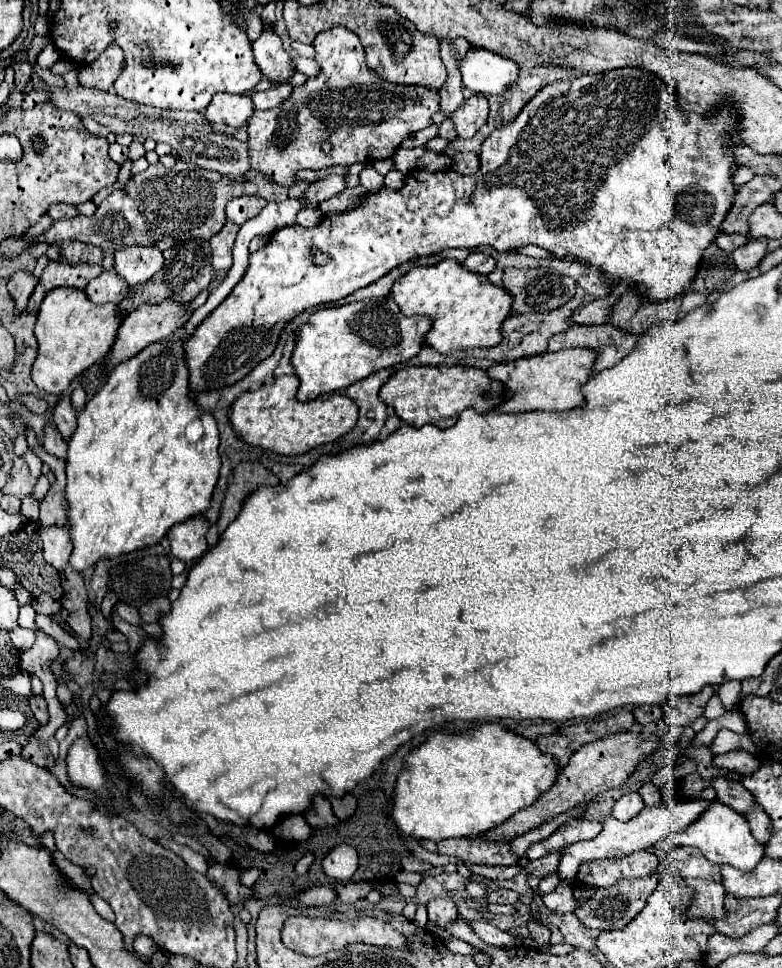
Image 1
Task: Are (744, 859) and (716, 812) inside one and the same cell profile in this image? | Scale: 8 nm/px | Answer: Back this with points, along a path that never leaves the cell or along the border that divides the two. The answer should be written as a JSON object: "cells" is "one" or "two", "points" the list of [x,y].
{"cells":"one","points":[[734,858],[720,831]]}

